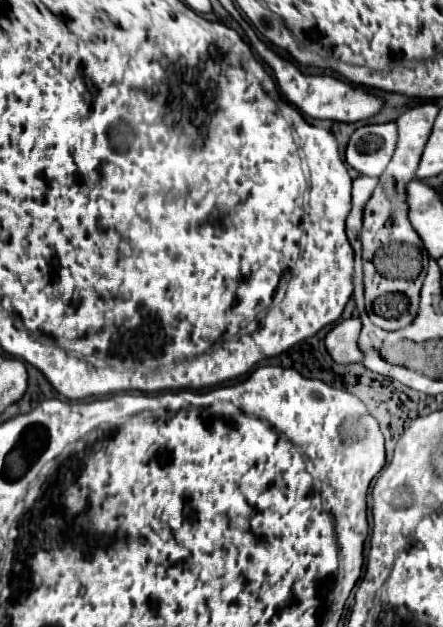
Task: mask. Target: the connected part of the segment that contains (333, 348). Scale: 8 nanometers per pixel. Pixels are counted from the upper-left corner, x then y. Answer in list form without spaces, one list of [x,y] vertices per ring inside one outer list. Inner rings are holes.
[[[357,317],[337,323],[325,337],[327,353],[335,363],[359,363],[363,359],[357,347],[357,335],[361,329],[361,321]]]

